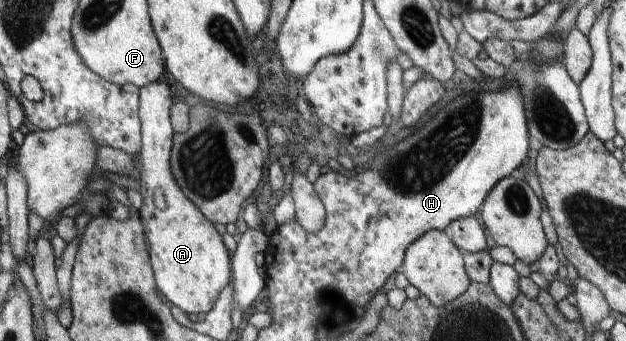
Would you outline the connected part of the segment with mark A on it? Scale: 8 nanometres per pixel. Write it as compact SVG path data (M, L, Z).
M154 80L146 86L139 88L138 108L141 122L141 147L142 162L141 195L143 204L139 210L144 236L148 240L148 248L152 270L159 292L163 297L178 306L186 314L202 314L210 312L218 300L218 294L231 284L232 268L228 250L222 242L222 237L216 231L214 225L184 196L180 186L176 184L176 178L170 170L170 156L174 130L172 130L169 117L172 98L170 87L161 80Z

